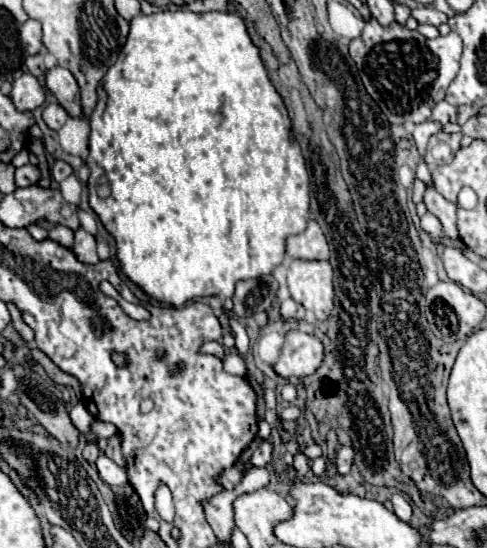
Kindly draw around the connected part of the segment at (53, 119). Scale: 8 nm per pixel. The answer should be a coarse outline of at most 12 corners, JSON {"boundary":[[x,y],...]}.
{"boundary":[[58,103],[46,105],[42,119],[52,131],[60,131],[68,115]]}

